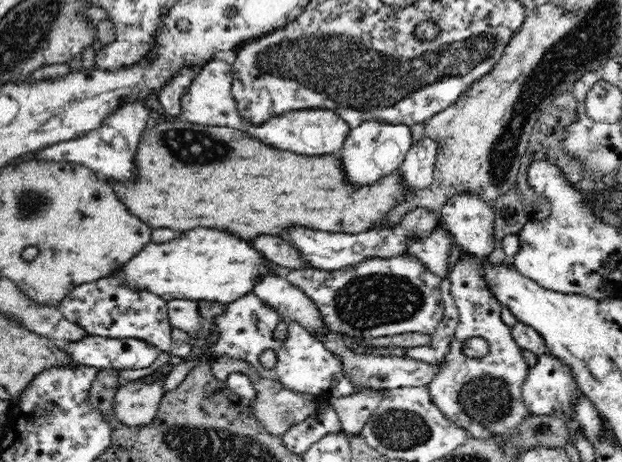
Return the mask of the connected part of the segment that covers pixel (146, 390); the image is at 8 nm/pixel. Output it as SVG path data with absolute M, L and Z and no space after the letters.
M144 379L125 381L117 389L113 414L128 427L144 427L153 423L164 396L166 379L146 382Z

